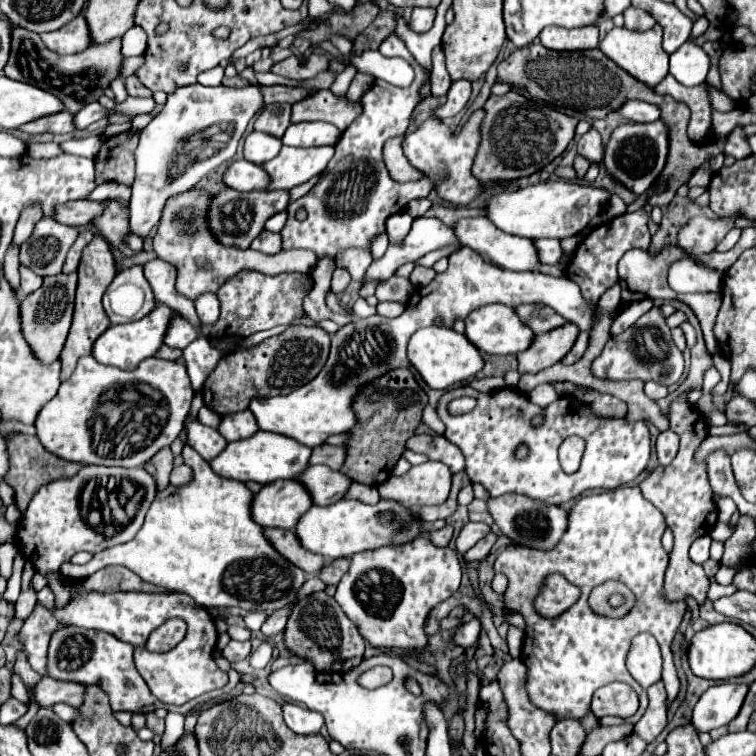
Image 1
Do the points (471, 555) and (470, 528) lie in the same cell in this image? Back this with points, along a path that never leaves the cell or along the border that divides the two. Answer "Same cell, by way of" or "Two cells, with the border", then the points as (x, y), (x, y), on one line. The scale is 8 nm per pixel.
Two cells, with the border (463, 555), (477, 541), (483, 539), (490, 532)

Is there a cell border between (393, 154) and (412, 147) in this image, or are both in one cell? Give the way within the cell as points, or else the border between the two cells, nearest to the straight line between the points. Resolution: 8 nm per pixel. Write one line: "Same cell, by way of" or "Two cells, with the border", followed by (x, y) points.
Two cells, with the border (405, 137), (402, 144), (405, 157), (409, 163), (413, 164), (415, 169), (422, 171), (424, 174)

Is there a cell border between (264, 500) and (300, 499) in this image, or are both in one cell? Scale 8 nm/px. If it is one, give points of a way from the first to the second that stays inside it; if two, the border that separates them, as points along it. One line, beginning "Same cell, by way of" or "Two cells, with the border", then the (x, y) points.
Same cell, by way of (282, 504)

